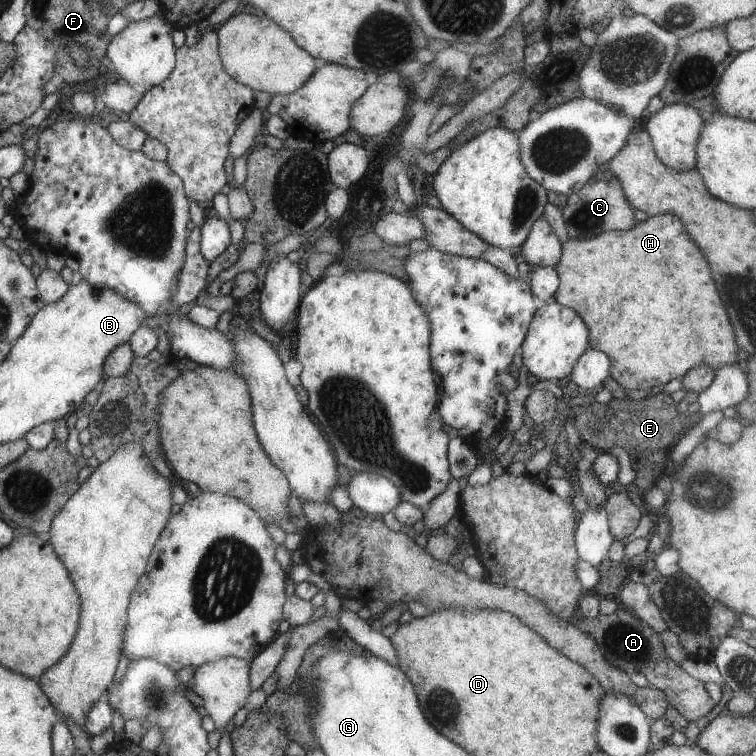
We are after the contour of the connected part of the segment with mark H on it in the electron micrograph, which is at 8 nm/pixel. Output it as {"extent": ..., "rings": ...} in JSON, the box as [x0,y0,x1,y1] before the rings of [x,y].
{"extent":[553,213,739,390],"rings":[[[672,213],[649,215],[648,220],[640,222],[636,228],[632,228],[632,232],[604,232],[600,236],[584,240],[569,238],[563,244],[563,253],[555,269],[559,274],[560,286],[557,288],[553,300],[558,301],[565,307],[575,309],[583,317],[589,328],[591,347],[610,356],[612,362],[611,377],[620,387],[628,388],[628,390],[651,389],[659,384],[680,379],[691,368],[699,366],[702,363],[710,365],[716,371],[729,367],[733,369],[738,362],[736,352],[738,352],[739,345],[735,339],[735,327],[728,320],[728,314],[724,310],[724,304],[722,304],[720,294],[716,290],[716,284],[712,280],[710,266],[708,266],[706,258],[702,256],[702,252],[698,250],[698,246],[694,244],[694,240],[688,236],[686,226],[684,226],[683,220],[680,217]]]}

